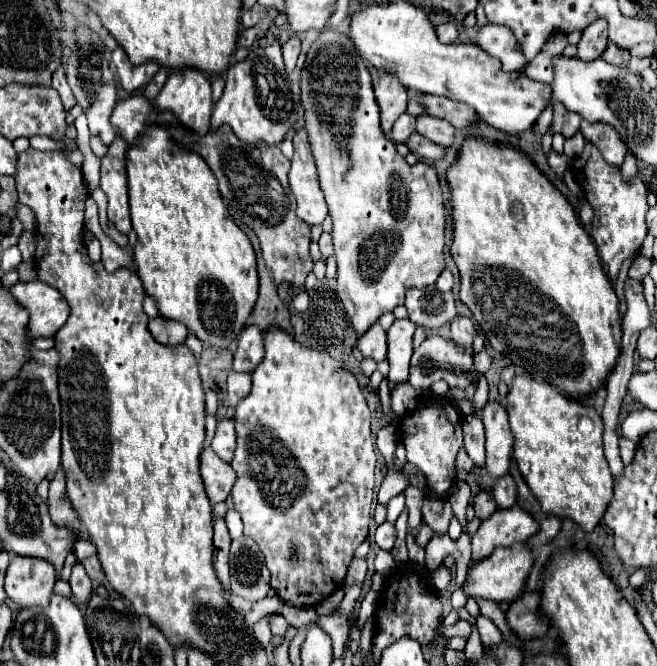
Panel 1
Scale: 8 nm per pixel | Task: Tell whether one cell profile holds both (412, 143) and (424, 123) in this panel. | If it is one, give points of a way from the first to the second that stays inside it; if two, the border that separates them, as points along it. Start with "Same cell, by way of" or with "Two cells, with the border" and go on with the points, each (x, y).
Two cells, with the border (415, 132), (446, 149)

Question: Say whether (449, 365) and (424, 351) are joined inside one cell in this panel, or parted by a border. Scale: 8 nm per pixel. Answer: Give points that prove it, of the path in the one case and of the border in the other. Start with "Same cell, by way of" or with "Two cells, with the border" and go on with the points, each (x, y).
Same cell, by way of (442, 361)

